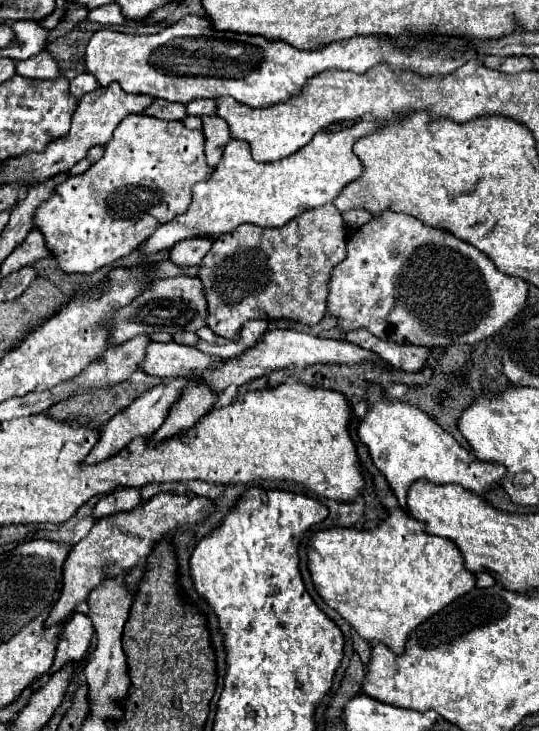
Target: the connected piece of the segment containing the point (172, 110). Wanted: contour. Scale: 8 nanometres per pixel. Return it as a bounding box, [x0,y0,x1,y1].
[143,98,187,120]

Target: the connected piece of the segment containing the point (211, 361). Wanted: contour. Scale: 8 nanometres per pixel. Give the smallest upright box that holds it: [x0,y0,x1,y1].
[139,342,219,378]

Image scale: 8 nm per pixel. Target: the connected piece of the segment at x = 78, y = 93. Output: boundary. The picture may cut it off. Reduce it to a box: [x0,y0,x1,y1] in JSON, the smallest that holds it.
[69,74,97,100]

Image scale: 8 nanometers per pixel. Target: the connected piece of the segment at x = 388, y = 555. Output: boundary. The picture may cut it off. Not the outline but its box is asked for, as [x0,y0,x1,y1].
[307,456,475,654]

